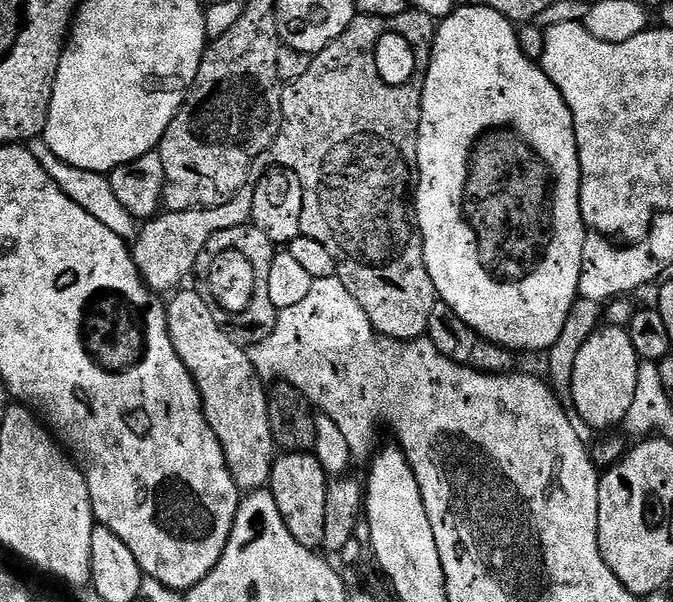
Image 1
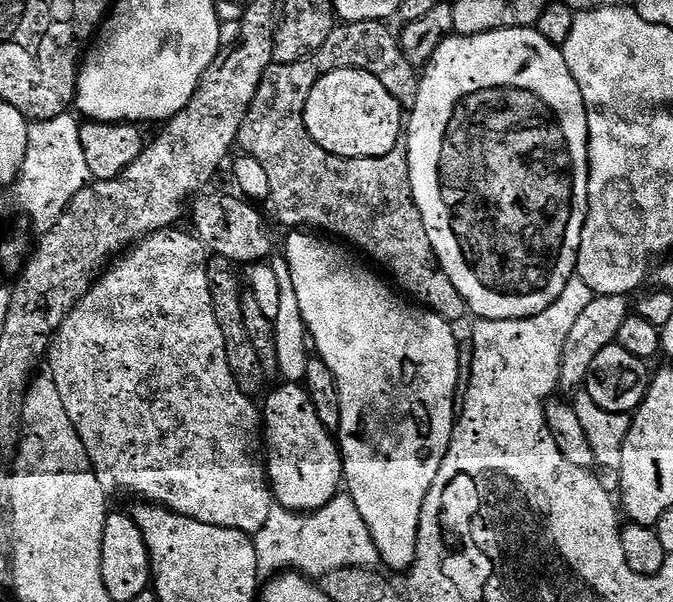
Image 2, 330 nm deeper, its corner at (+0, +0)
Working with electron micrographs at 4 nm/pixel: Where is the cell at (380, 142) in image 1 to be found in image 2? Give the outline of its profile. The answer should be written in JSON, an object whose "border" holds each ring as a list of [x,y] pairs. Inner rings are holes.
{"border":[[[383,20],[353,24],[340,22],[330,34],[330,38],[326,38],[326,42],[322,42],[322,46],[314,54],[289,64],[273,62],[266,70],[266,74],[262,74],[258,94],[254,94],[254,102],[250,102],[250,110],[240,127],[238,144],[247,155],[262,162],[266,175],[270,177],[270,204],[276,207],[276,216],[285,224],[285,229],[315,230],[317,233],[327,234],[341,241],[349,240],[344,242],[353,249],[361,248],[373,265],[381,264],[385,268],[383,271],[391,277],[401,293],[407,294],[417,305],[427,308],[428,311],[437,312],[444,320],[457,322],[456,320],[469,315],[468,304],[462,298],[462,294],[454,290],[454,282],[446,278],[446,270],[442,270],[434,254],[434,246],[430,246],[430,234],[426,234],[426,226],[422,222],[422,214],[414,202],[410,186],[407,147],[396,147],[392,153],[384,157],[368,159],[336,157],[312,140],[307,132],[306,122],[303,121],[310,90],[314,89],[320,76],[330,74],[336,68],[368,71],[386,86],[386,90],[394,96],[405,113],[412,113],[414,102],[418,102],[420,76],[417,68],[406,58],[399,35],[395,31],[392,33],[388,27],[389,25]]]}

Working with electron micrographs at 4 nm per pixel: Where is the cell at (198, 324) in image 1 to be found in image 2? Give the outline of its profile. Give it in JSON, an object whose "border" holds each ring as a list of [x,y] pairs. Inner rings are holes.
{"border":[[[173,226],[165,232],[155,232],[153,236],[148,236],[129,248],[105,271],[91,290],[80,299],[76,309],[64,319],[60,331],[52,337],[46,353],[46,364],[48,360],[49,368],[47,371],[56,383],[58,394],[62,394],[62,406],[66,406],[70,422],[74,422],[74,430],[78,430],[78,438],[82,438],[82,446],[105,492],[115,494],[129,488],[145,501],[159,504],[186,518],[194,518],[210,526],[222,526],[255,534],[262,530],[262,526],[266,526],[266,518],[270,518],[270,510],[274,506],[266,467],[262,412],[256,404],[257,401],[240,389],[240,383],[230,370],[226,342],[222,334],[224,324],[221,317],[214,314],[214,302],[210,298],[210,290],[214,287],[214,280],[211,280],[213,277],[208,269],[210,253],[191,231],[179,232],[180,230],[179,227]]]}

